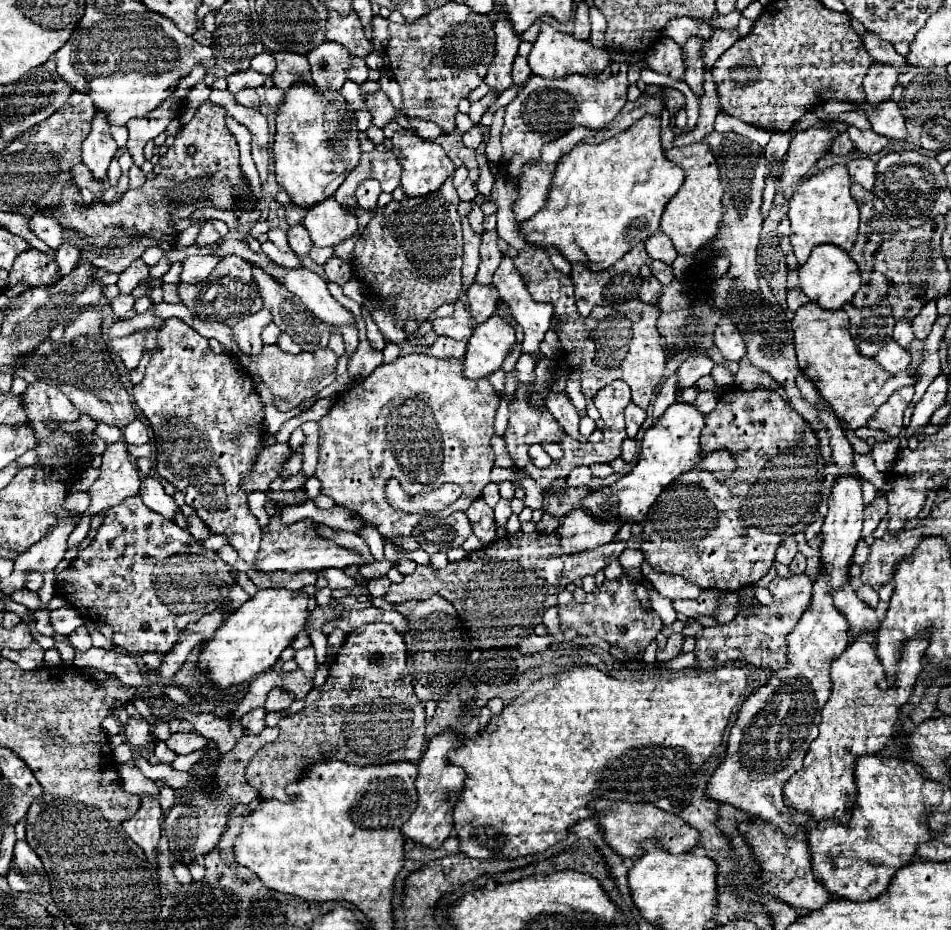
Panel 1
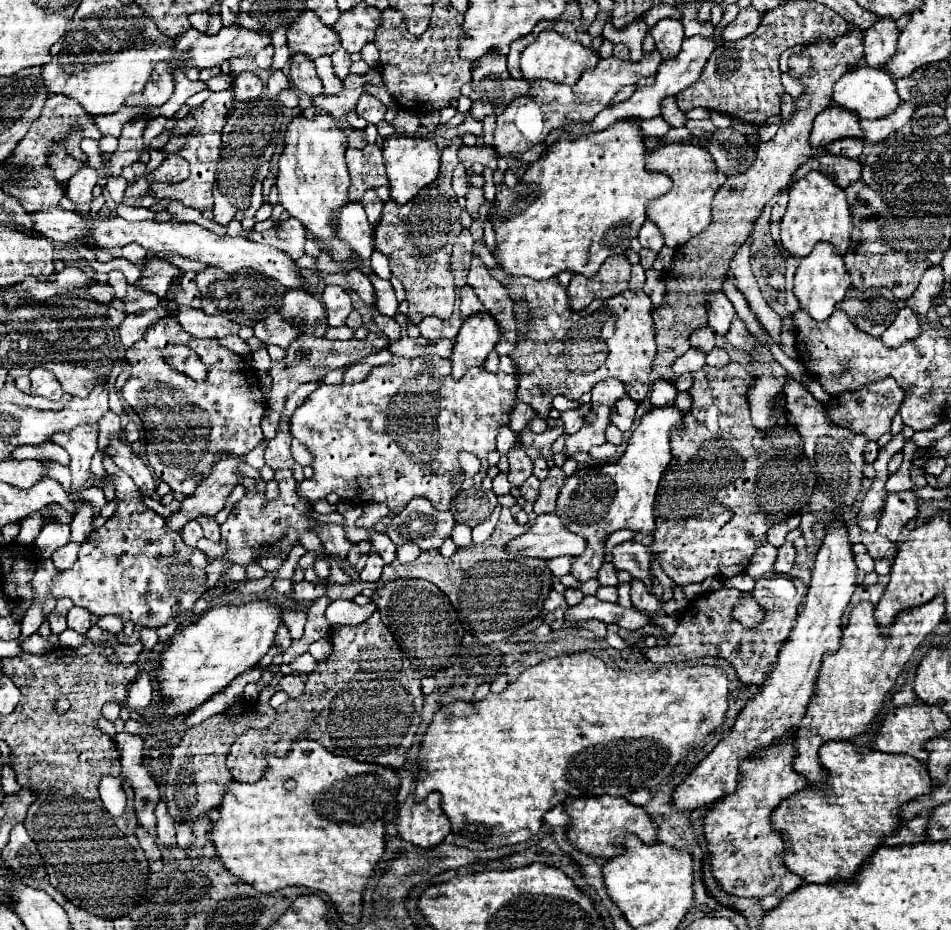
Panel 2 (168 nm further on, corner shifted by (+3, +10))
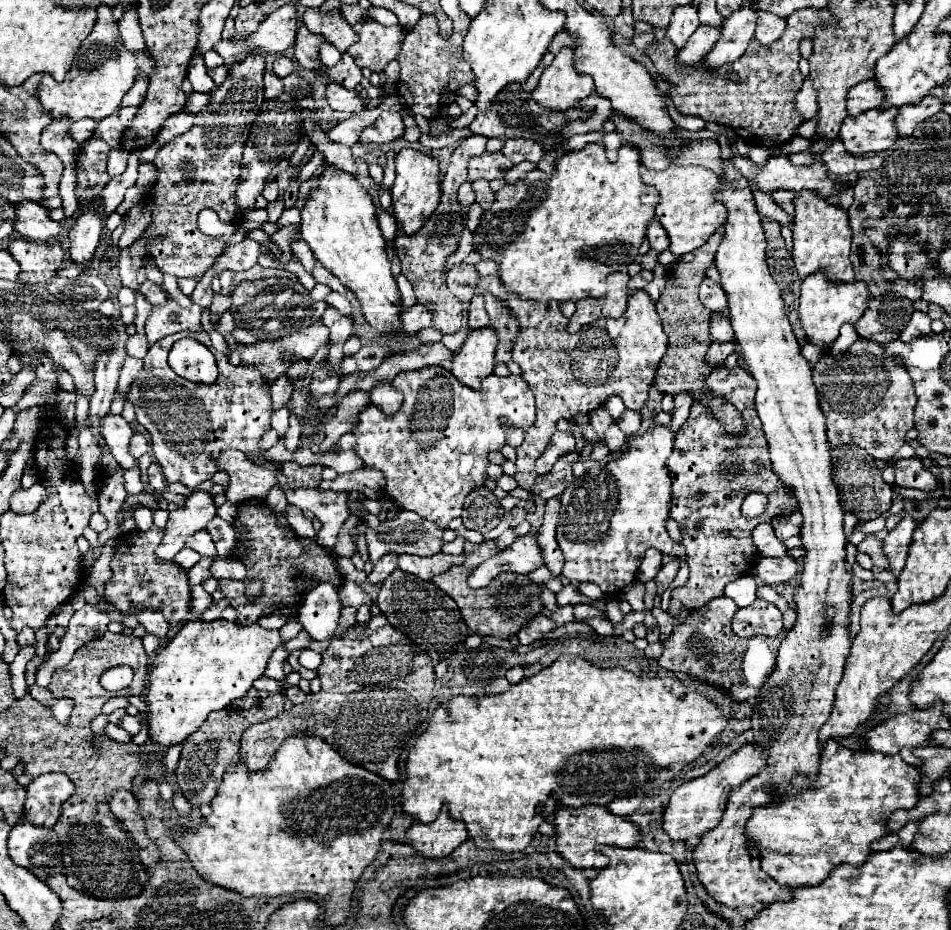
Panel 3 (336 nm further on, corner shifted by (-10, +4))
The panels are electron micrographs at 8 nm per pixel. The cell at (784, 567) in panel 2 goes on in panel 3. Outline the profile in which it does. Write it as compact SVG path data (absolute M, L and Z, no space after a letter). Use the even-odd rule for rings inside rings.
M782 556L782 558L762 558L758 564L758 576L762 578L764 584L782 584L792 580L800 566L794 558L790 556Z

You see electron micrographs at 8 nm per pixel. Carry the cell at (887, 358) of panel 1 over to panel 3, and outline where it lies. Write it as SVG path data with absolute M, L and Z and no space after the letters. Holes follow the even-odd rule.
M914 312L908 326L902 330L900 334L900 340L902 342L910 342L912 338L918 338L918 336L930 336L932 334L932 328L930 328L930 316L926 312Z

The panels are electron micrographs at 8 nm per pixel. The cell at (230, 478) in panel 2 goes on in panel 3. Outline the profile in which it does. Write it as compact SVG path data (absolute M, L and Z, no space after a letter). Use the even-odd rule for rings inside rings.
M194 492L186 498L184 506L178 506L168 516L166 532L156 548L156 556L160 560L170 562L186 544L186 540L196 532L204 530L208 520L216 516L214 498L208 492Z

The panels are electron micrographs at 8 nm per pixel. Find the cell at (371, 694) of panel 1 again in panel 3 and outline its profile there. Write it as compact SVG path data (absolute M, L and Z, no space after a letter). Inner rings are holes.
M382 614L372 616L366 624L356 624L342 636L332 638L330 646L322 654L322 664L318 666L318 678L322 682L322 690L318 694L308 694L302 704L292 706L288 712L284 710L276 718L244 730L240 756L246 760L250 770L262 770L268 766L268 760L286 740L286 736L302 732L326 740L344 760L362 766L388 782L396 782L400 776L398 764L402 754L412 748L428 724L428 704L432 700L436 680L434 666L436 664L430 662L430 656L422 654L414 642L410 642L402 632L394 630L394 626L390 626Z

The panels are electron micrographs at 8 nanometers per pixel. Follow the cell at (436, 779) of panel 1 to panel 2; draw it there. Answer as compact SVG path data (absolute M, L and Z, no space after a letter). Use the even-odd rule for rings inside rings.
M431 792L425 800L415 802L413 796L399 808L397 832L403 840L413 842L421 848L431 848L443 842L443 838L451 832L451 824L441 810L441 796Z

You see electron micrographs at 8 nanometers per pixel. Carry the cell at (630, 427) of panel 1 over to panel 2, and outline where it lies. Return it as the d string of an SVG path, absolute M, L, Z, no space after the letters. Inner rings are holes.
M629 396L619 398L617 404L615 404L615 412L613 412L613 416L611 416L613 424L615 424L619 430L623 430L623 432L631 430L631 428L633 428L633 420L635 420L635 412L637 412L637 406L639 406L639 404L637 404L635 400L629 400Z

